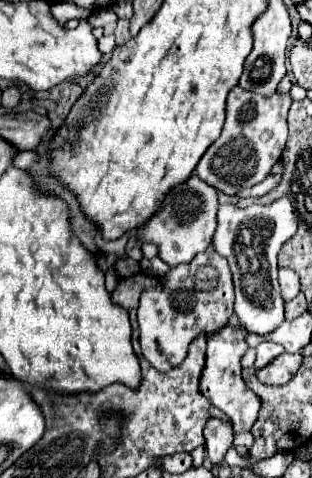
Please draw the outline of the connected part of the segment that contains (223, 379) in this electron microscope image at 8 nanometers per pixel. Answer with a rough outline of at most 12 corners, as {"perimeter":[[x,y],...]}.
{"perimeter":[[226,324],[208,338],[200,392],[250,432],[262,400],[242,380],[250,332]]}

